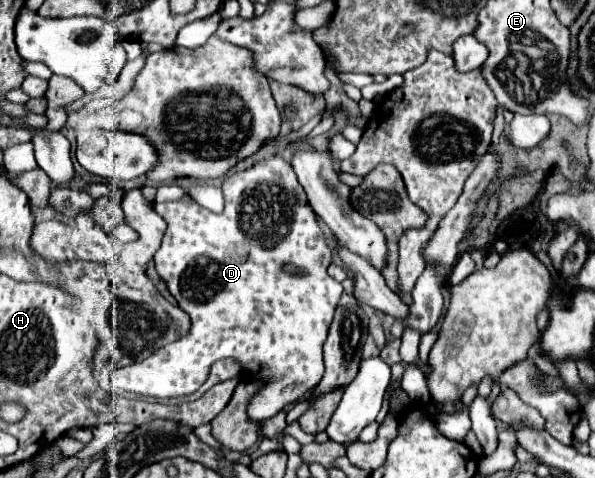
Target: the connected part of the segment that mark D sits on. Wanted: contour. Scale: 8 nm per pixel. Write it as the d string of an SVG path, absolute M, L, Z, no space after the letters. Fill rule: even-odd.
M270 156L246 172L238 172L230 176L230 180L224 180L222 190L226 208L220 214L188 202L188 196L178 202L156 204L156 212L168 222L168 230L160 250L154 254L154 264L168 292L190 316L192 326L190 334L156 350L144 362L118 368L112 374L112 386L140 396L176 398L198 390L208 376L210 364L232 358L240 362L250 382L260 382L260 390L256 390L252 402L248 402L248 418L264 420L296 400L302 400L316 388L316 382L320 382L324 374L322 344L340 300L342 284L326 274L332 250L326 246L324 232L288 162L280 156ZM286 264L300 268L302 274L286 272Z

